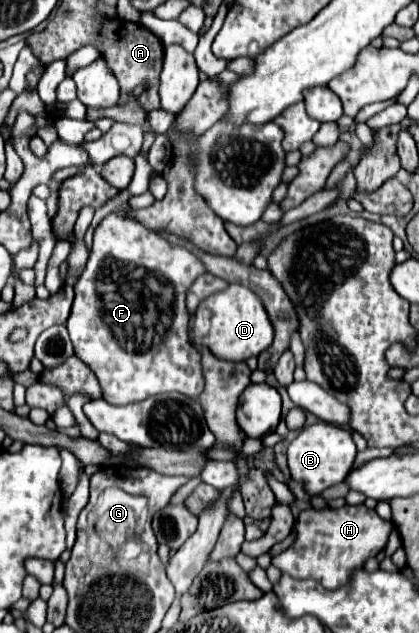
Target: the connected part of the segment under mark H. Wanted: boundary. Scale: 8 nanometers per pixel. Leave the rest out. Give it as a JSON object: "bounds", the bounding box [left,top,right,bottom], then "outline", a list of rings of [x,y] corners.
{"bounds":[273,504,393,590],"outline":[[[365,504],[343,506],[339,510],[303,510],[295,524],[297,542],[285,552],[273,556],[273,564],[293,578],[315,578],[325,588],[333,590],[347,584],[353,568],[363,566],[371,556],[377,556],[385,548],[393,524],[383,520],[375,510],[369,510]]]}

